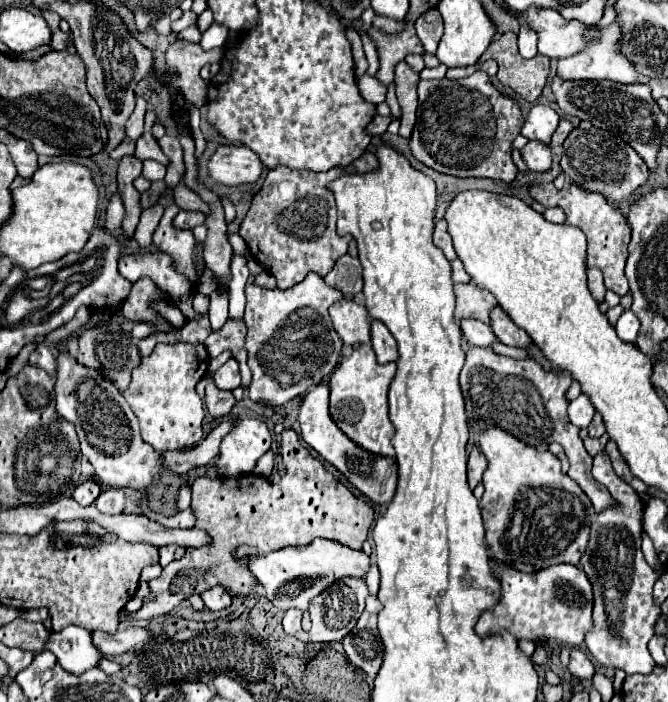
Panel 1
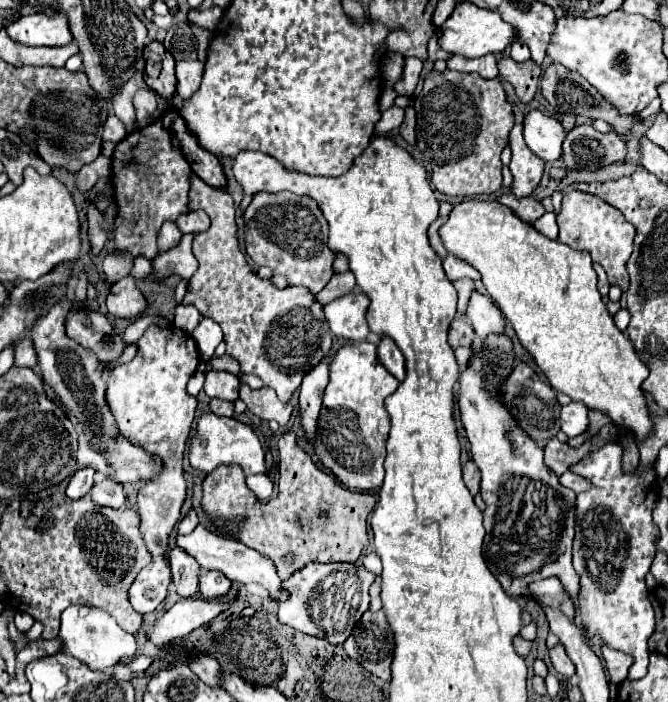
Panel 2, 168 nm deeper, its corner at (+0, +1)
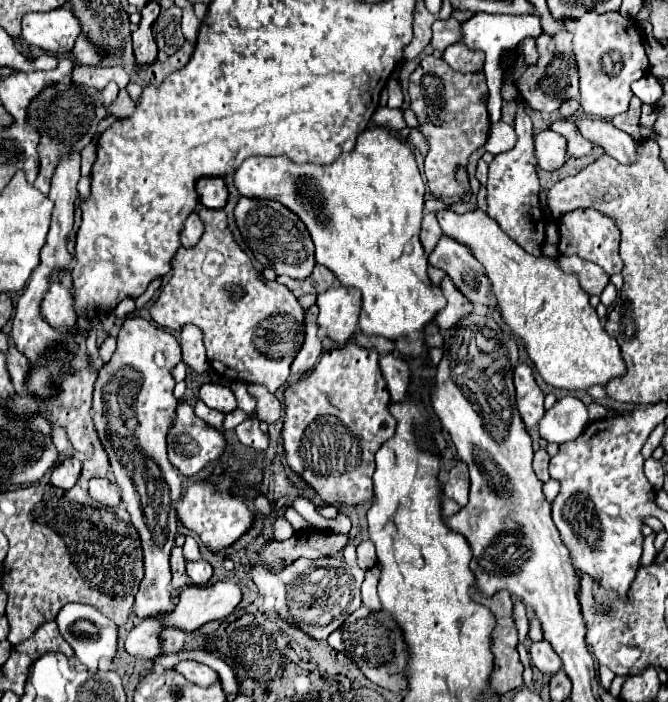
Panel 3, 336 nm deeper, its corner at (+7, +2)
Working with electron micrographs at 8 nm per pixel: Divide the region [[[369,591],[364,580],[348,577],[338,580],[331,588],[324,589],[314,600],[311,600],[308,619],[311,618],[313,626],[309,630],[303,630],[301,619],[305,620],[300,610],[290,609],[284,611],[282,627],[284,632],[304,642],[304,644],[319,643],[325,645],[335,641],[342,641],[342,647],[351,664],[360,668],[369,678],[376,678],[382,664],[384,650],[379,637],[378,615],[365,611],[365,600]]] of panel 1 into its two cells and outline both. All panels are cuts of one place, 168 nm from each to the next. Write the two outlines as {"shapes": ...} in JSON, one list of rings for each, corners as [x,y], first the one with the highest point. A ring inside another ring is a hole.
{"shapes":[[[[348,577],[338,580],[338,583],[333,584],[331,588],[324,589],[323,593],[311,600],[308,619],[311,618],[313,626],[309,630],[303,630],[303,626],[301,626],[301,619],[305,620],[306,618],[301,611],[290,609],[284,611],[285,614],[282,618],[284,632],[292,638],[304,642],[304,644],[319,643],[325,645],[342,641],[351,632],[357,620],[365,611],[365,600],[369,595],[367,585],[362,579]]],[[[363,611],[354,628],[343,638],[342,645],[353,666],[363,670],[369,678],[376,678],[384,656],[378,615]]]]}

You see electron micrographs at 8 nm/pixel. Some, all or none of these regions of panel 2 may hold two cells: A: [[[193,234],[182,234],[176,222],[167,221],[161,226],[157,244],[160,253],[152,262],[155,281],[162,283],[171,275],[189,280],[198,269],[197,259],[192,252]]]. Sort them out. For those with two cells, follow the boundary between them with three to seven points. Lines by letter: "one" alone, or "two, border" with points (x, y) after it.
A: two, border (182, 234), (175, 246), (160, 252)

